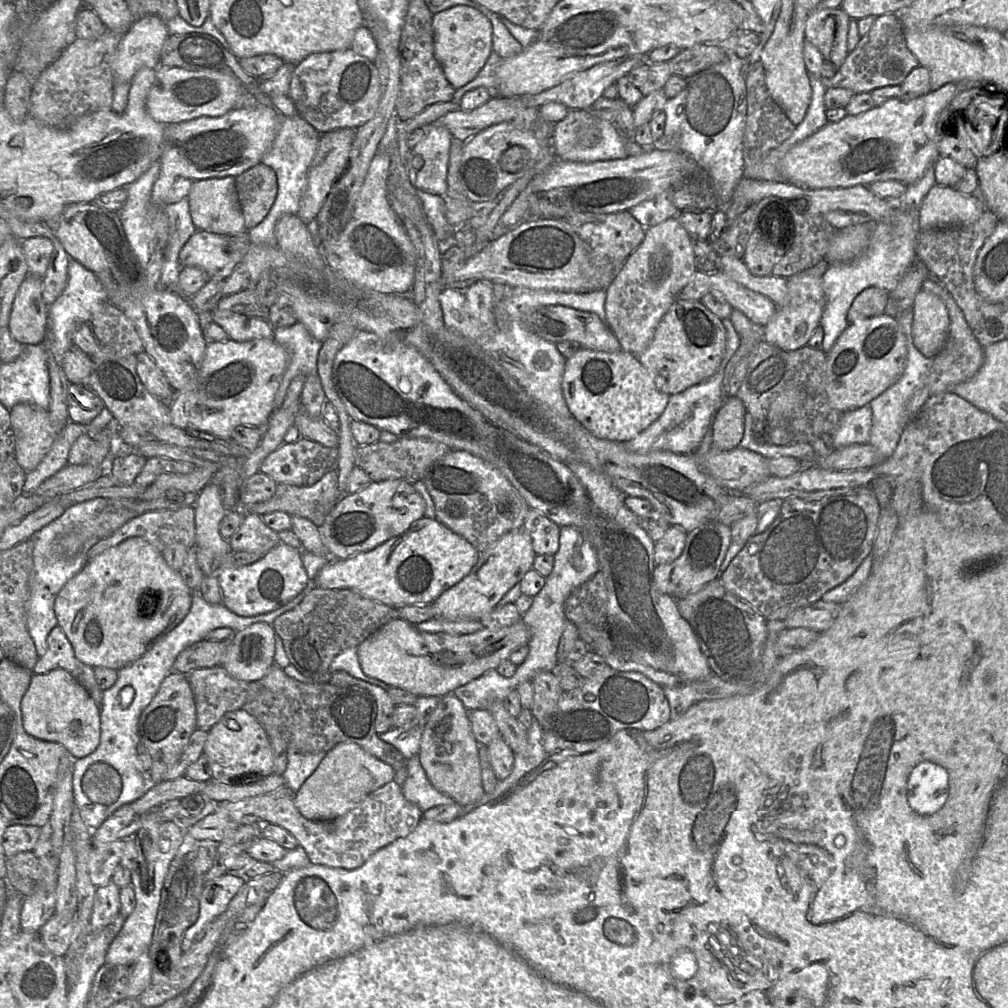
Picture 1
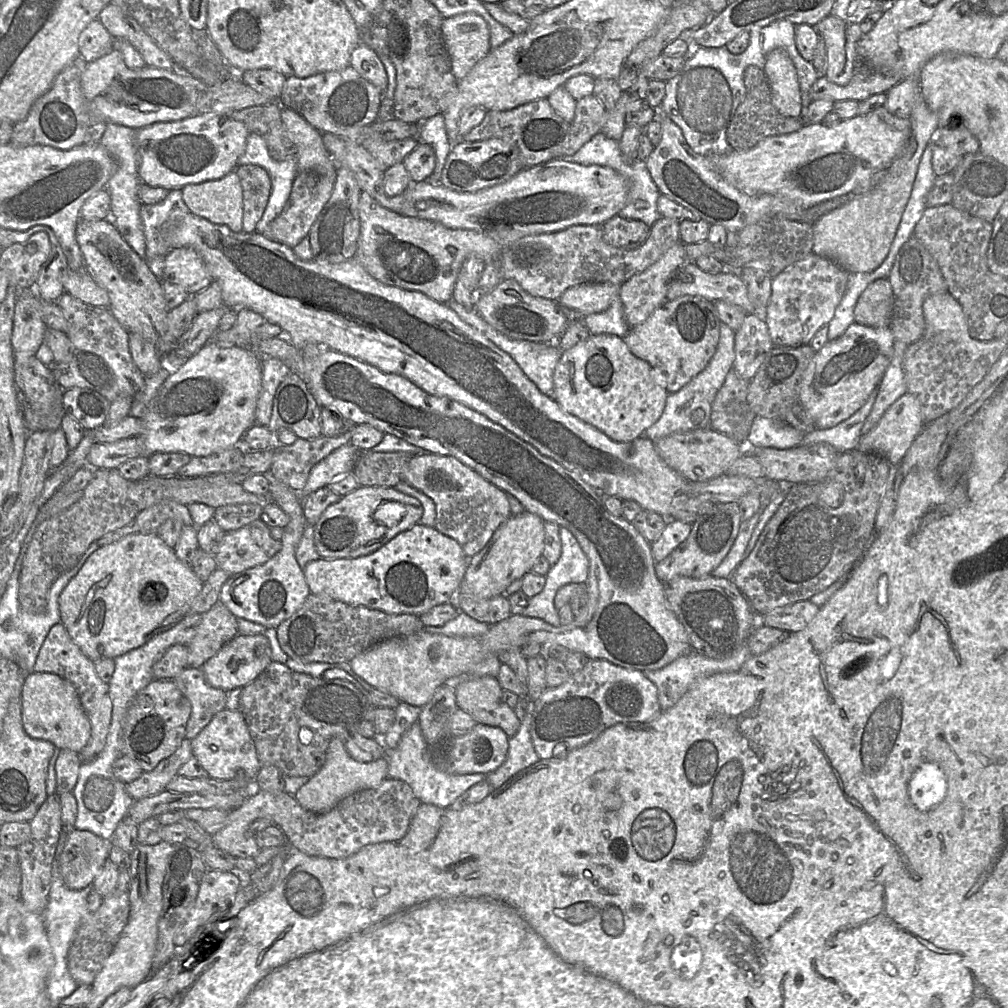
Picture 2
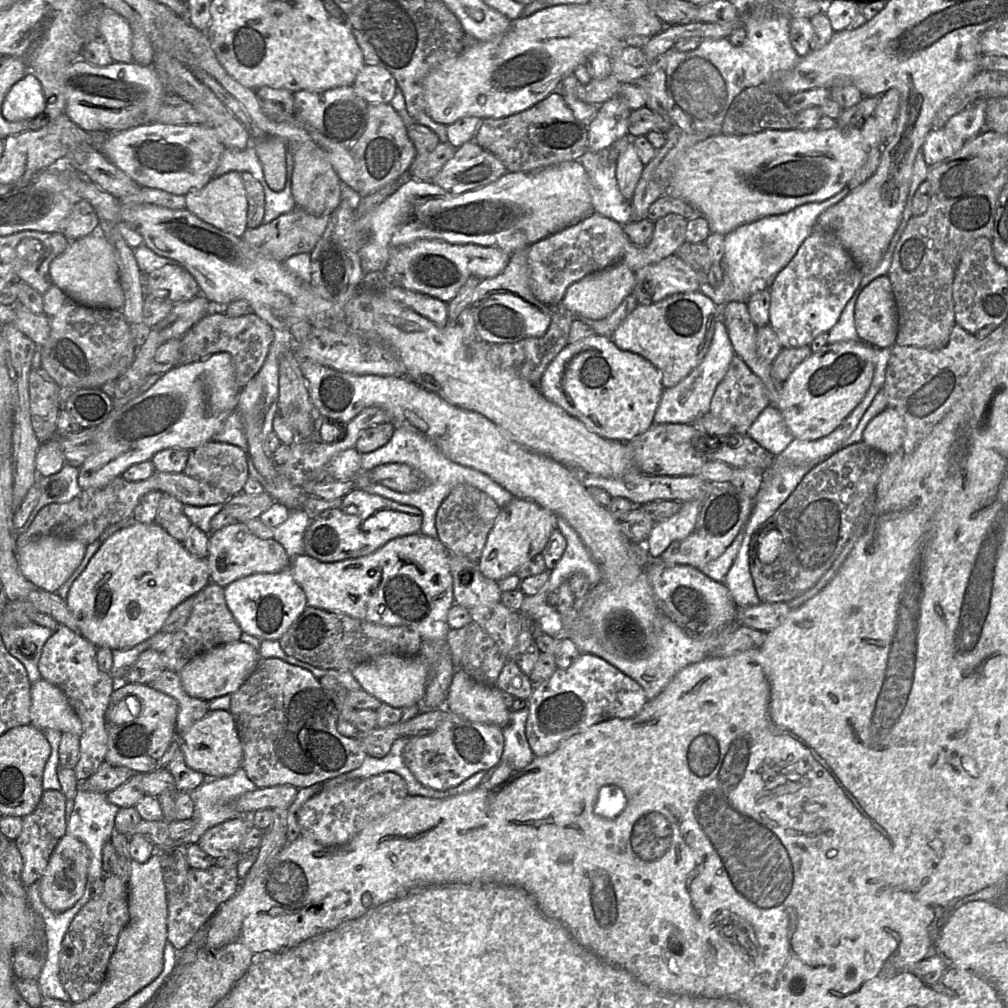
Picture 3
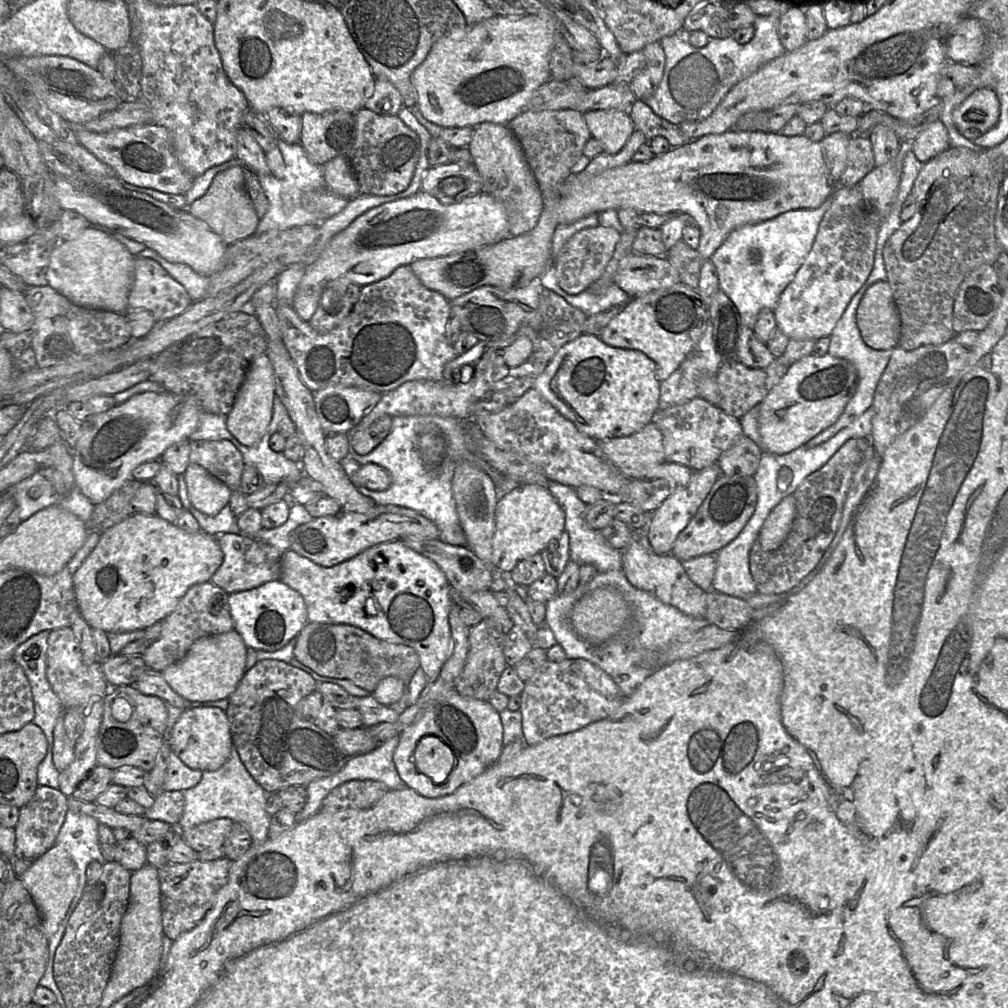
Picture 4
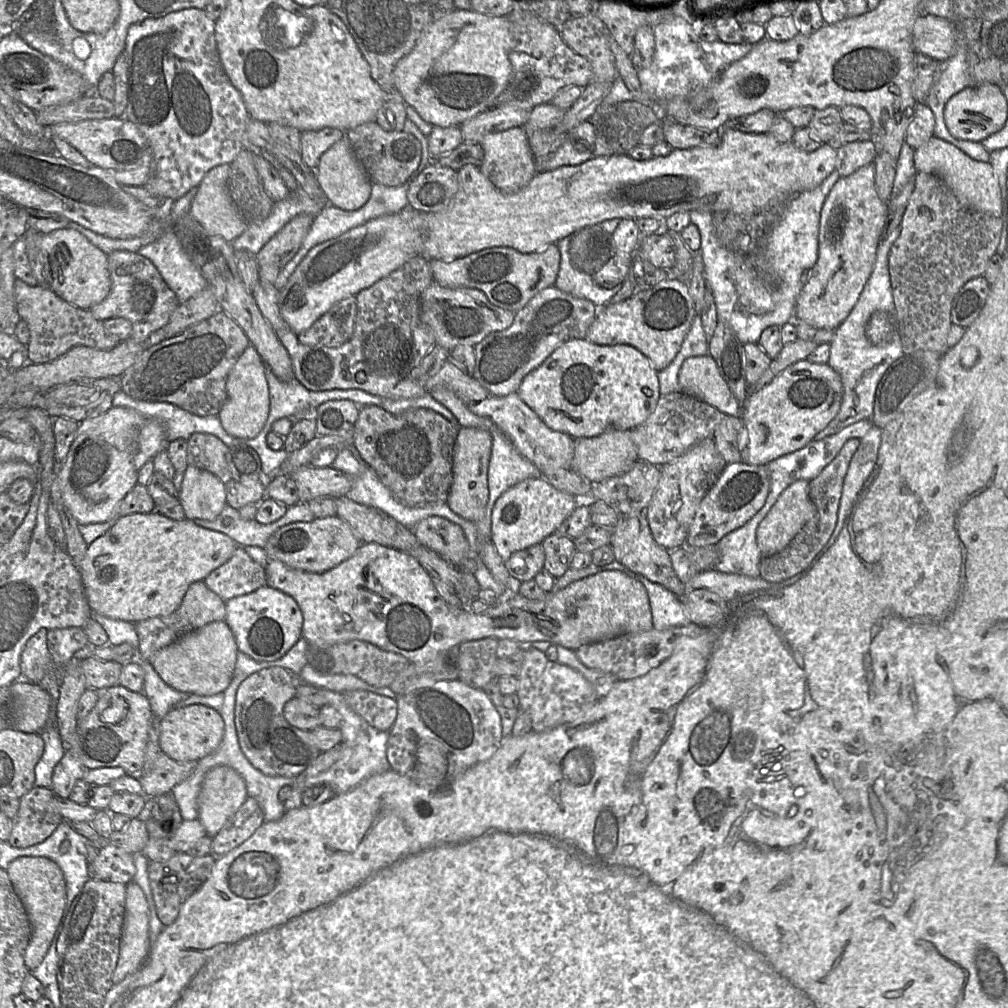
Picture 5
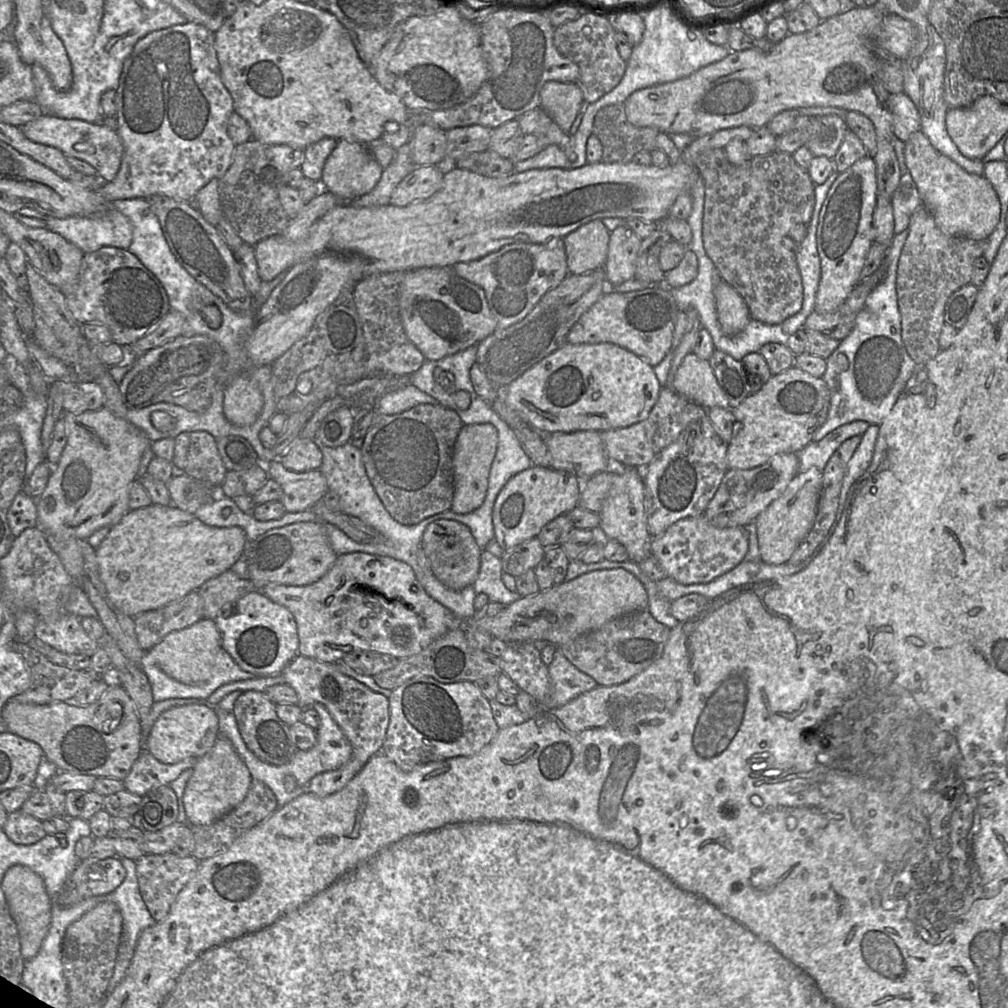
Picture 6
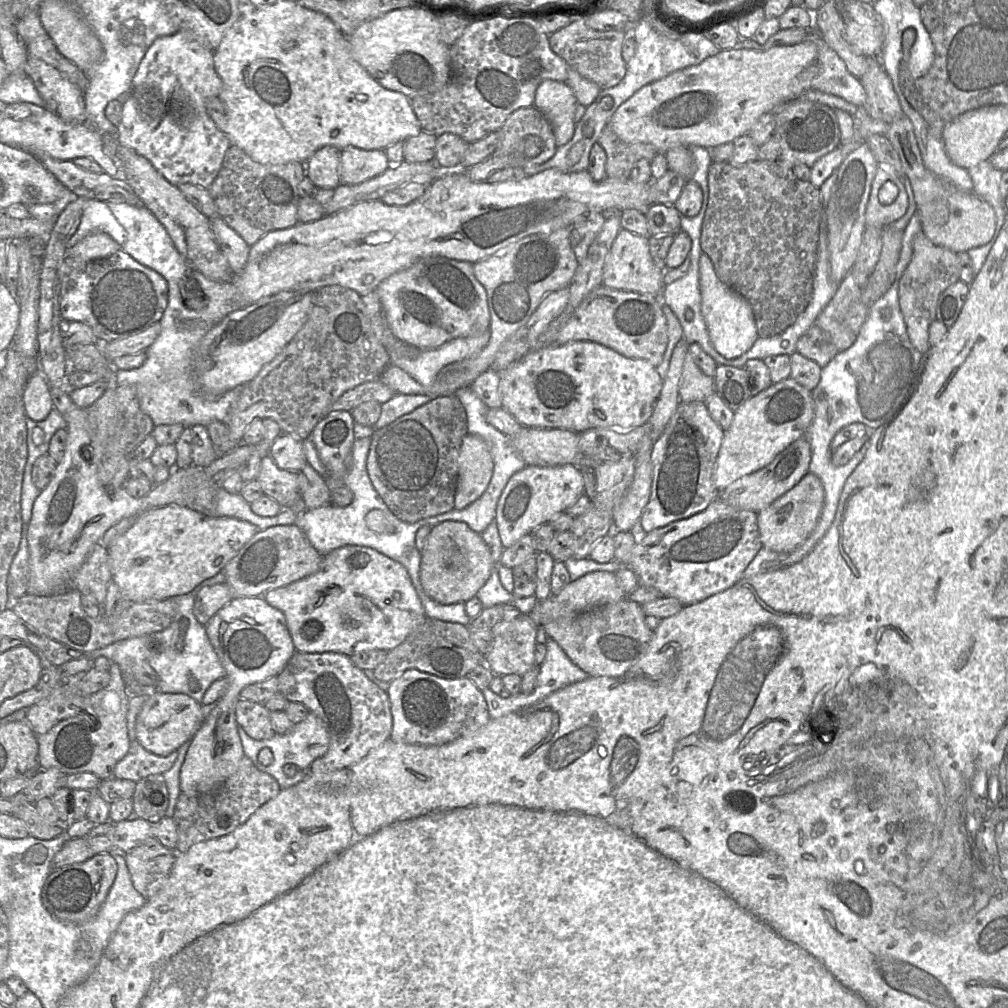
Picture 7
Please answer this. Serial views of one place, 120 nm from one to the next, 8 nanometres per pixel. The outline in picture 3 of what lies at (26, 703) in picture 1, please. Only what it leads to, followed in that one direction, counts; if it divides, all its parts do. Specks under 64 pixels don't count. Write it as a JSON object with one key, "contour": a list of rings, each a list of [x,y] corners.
{"contour":[[[40,678],[31,684],[31,725],[38,729],[56,729],[81,736],[81,720],[63,690]]]}

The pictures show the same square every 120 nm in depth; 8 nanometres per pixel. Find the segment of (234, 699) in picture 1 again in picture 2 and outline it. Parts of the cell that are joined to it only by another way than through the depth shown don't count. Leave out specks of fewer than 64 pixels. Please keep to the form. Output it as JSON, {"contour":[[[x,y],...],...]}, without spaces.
{"contour":[[[188,667],[173,680],[191,703],[185,738],[193,739],[218,712],[226,709],[227,691],[208,684],[201,667]]]}

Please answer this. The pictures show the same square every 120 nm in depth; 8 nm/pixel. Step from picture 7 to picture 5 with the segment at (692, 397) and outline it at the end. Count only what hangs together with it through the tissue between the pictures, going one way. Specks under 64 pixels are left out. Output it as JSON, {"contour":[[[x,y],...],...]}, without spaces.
{"contour":[[[709,355],[687,358],[678,373],[680,392],[694,396],[721,413],[740,417],[740,404]]]}

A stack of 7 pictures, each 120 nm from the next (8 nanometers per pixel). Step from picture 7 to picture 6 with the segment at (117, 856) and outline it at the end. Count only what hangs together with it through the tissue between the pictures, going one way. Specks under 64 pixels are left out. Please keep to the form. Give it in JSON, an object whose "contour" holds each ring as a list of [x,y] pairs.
{"contour":[[[120,857],[120,860],[126,870],[124,880],[114,891],[99,895],[100,903],[104,901],[115,903],[123,918],[121,942],[118,948],[116,965],[109,980],[108,994],[125,977],[140,933],[156,923],[139,890],[135,860],[127,857]]]}

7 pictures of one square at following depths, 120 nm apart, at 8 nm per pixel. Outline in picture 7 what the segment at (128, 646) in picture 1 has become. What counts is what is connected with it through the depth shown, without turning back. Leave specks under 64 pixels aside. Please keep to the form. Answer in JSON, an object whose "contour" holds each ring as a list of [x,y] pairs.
{"contour":[[[170,504],[148,510],[138,516],[134,524],[122,535],[118,536],[108,547],[109,563],[111,568],[112,580],[122,590],[126,598],[132,603],[142,603],[150,600],[166,600],[176,596],[191,592],[204,580],[211,578],[223,571],[226,564],[237,555],[240,549],[258,532],[258,528],[245,520],[233,517],[210,517],[183,505]]]}

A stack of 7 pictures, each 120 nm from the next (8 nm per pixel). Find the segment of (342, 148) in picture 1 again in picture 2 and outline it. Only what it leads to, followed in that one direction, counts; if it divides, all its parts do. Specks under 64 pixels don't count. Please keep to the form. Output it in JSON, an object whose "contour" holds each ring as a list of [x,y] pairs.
{"contour":[[[336,168],[322,173],[315,171],[299,172],[283,210],[270,222],[262,235],[292,249],[297,246],[309,234],[312,225],[330,199],[336,178]]]}

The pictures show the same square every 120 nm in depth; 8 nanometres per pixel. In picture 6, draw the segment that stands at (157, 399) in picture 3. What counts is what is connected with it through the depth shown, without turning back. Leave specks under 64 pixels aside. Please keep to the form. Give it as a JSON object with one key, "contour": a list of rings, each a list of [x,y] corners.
{"contour":[[[103,407],[99,410],[95,410],[95,411],[86,411],[86,412],[78,414],[78,415],[72,414],[72,413],[63,413],[61,418],[64,421],[65,429],[66,429],[66,436],[67,436],[66,446],[61,454],[59,462],[57,463],[56,466],[53,466],[52,474],[49,478],[49,481],[47,483],[47,486],[46,486],[44,492],[42,493],[42,495],[39,498],[32,498],[32,499],[37,500],[38,526],[44,531],[44,533],[61,534],[62,537],[74,537],[76,539],[87,540],[87,538],[90,537],[95,531],[97,531],[103,527],[112,527],[112,526],[116,525],[130,511],[130,509],[129,509],[130,487],[131,487],[132,483],[137,479],[137,472],[138,472],[138,468],[140,466],[141,457],[142,457],[145,449],[148,448],[149,446],[151,446],[152,442],[141,430],[139,430],[137,427],[135,427],[127,419],[116,417],[105,407]]]}

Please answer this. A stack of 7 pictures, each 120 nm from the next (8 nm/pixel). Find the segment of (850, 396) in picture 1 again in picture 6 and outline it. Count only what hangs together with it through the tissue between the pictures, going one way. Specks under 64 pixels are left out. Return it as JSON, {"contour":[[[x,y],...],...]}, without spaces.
{"contour":[[[792,366],[772,375],[767,383],[732,409],[738,431],[727,445],[728,469],[752,469],[784,453],[799,453],[825,422],[830,407],[830,391],[822,378]]]}

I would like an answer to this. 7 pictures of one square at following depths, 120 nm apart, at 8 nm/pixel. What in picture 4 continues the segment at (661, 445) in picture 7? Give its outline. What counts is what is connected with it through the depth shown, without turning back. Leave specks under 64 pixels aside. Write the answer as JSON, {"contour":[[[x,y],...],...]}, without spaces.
{"contour":[[[718,465],[694,471],[686,486],[675,490],[651,513],[650,521],[646,529],[646,535],[656,554],[671,554],[674,542],[678,535],[686,528],[720,475],[721,472]]]}

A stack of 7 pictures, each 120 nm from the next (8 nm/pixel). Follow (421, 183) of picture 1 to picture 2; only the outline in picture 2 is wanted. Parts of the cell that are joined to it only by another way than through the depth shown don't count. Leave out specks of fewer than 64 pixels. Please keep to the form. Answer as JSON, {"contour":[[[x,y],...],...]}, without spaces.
{"contour":[[[436,114],[424,121],[418,133],[420,143],[429,144],[435,151],[436,165],[426,182],[433,186],[441,186],[441,175],[447,156],[451,150],[444,118]]]}

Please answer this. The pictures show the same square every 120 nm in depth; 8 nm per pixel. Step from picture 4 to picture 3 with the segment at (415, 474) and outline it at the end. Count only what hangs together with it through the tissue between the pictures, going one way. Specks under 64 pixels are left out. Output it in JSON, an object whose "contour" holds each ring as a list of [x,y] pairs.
{"contour":[[[397,426],[387,444],[366,454],[361,454],[361,471],[369,471],[373,468],[390,463],[403,463],[417,470],[424,479],[424,485],[413,492],[399,492],[388,487],[373,483],[360,489],[380,495],[400,504],[410,505],[420,509],[422,523],[420,533],[437,538],[436,513],[451,490],[461,484],[473,486],[489,495],[500,507],[507,505],[514,496],[505,488],[496,483],[488,475],[470,467],[463,466],[447,458],[432,442],[420,433],[406,426]]]}

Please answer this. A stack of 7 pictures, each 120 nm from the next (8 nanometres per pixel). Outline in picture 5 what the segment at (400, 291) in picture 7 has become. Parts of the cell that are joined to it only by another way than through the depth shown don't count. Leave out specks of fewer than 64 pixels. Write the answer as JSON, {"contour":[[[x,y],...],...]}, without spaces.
{"contour":[[[433,280],[422,295],[420,317],[433,332],[435,344],[452,351],[462,344],[475,346],[489,334],[507,329],[513,323],[515,313],[493,305],[479,289],[452,289]]]}

